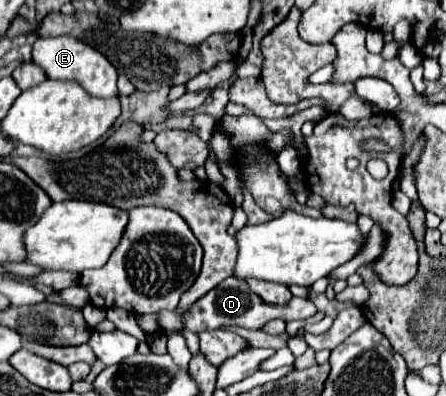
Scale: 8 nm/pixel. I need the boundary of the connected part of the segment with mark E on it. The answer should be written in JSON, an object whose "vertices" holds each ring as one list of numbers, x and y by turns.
{"vertices":[[61,35,61,37,39,37,33,43,33,61,41,65,51,79,61,81,77,81,83,85,83,89,93,97,115,97,117,95,117,71,107,61,105,55,95,51,93,47,85,45,83,41]]}

